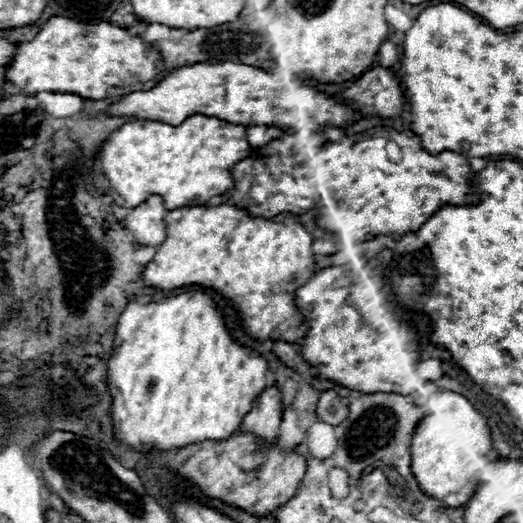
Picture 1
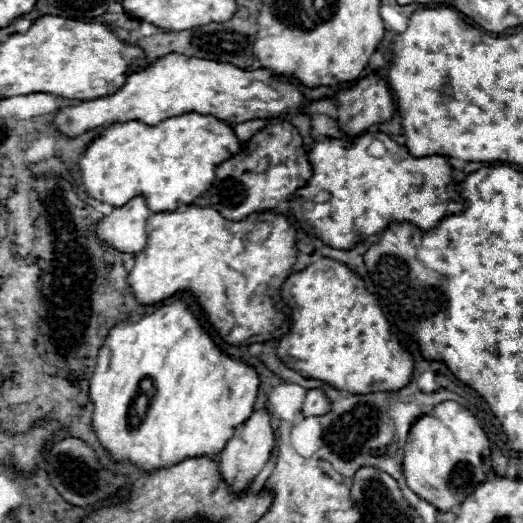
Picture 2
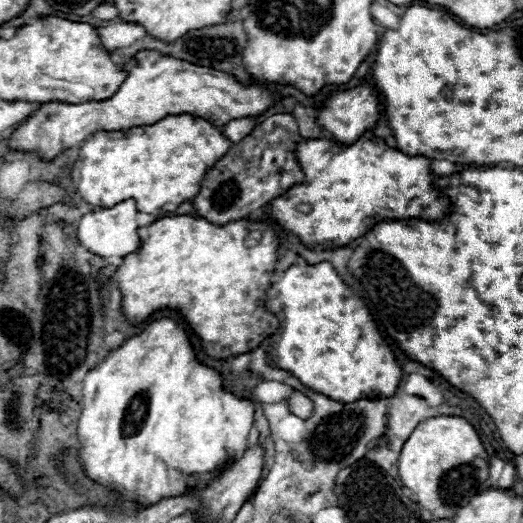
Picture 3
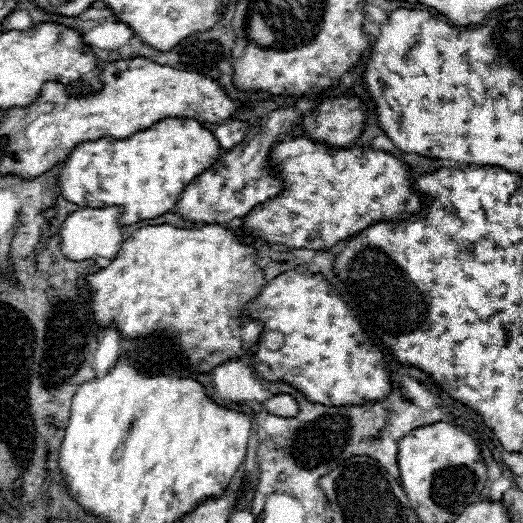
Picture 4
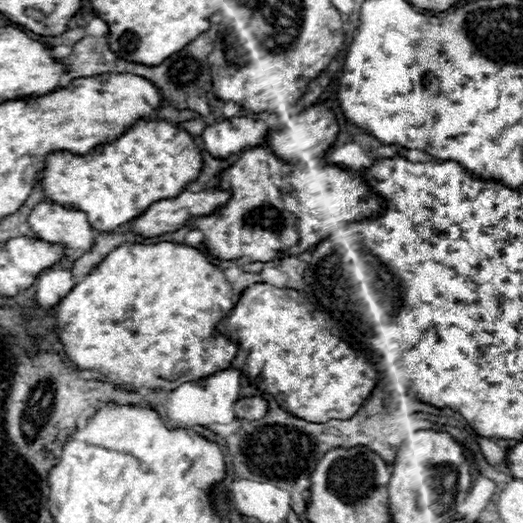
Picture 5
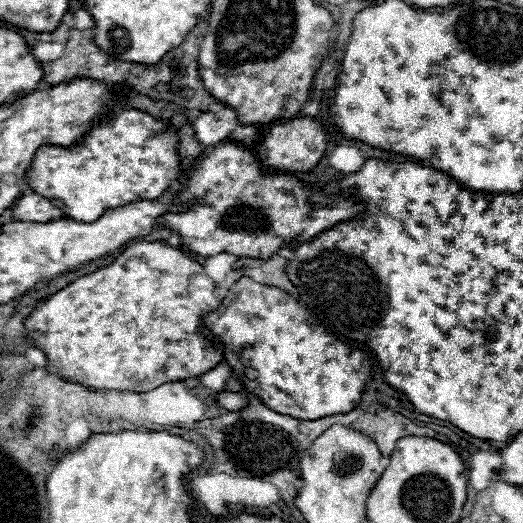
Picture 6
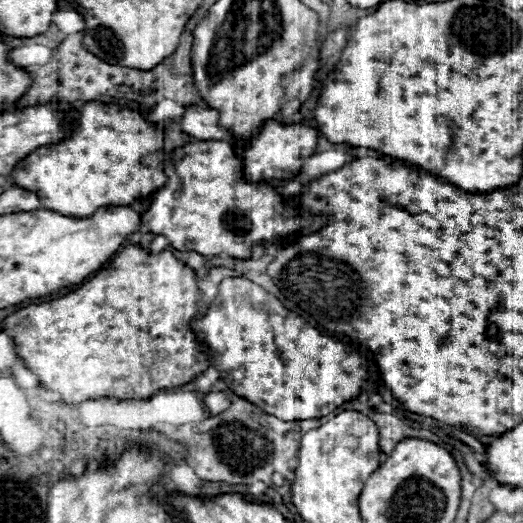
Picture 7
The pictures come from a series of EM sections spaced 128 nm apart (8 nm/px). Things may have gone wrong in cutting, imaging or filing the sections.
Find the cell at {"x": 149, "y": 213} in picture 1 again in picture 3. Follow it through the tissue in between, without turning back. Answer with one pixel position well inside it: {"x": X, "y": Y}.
{"x": 113, "y": 233}

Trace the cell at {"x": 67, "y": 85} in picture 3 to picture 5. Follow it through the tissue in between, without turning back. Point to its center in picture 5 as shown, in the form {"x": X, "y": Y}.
{"x": 5, "y": 65}

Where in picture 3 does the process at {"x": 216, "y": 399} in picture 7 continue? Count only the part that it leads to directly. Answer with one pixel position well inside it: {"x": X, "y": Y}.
{"x": 302, "y": 407}

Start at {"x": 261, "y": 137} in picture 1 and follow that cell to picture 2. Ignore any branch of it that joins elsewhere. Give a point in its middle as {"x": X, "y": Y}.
{"x": 244, "y": 132}

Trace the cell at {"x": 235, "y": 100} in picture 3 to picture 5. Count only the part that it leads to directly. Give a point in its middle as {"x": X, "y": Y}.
{"x": 13, "y": 141}

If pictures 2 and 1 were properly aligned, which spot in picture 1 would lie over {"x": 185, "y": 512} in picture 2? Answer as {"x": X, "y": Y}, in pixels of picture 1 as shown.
{"x": 187, "y": 516}

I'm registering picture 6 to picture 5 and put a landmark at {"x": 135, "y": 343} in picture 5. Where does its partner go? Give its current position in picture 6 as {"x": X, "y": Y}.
{"x": 133, "y": 339}

